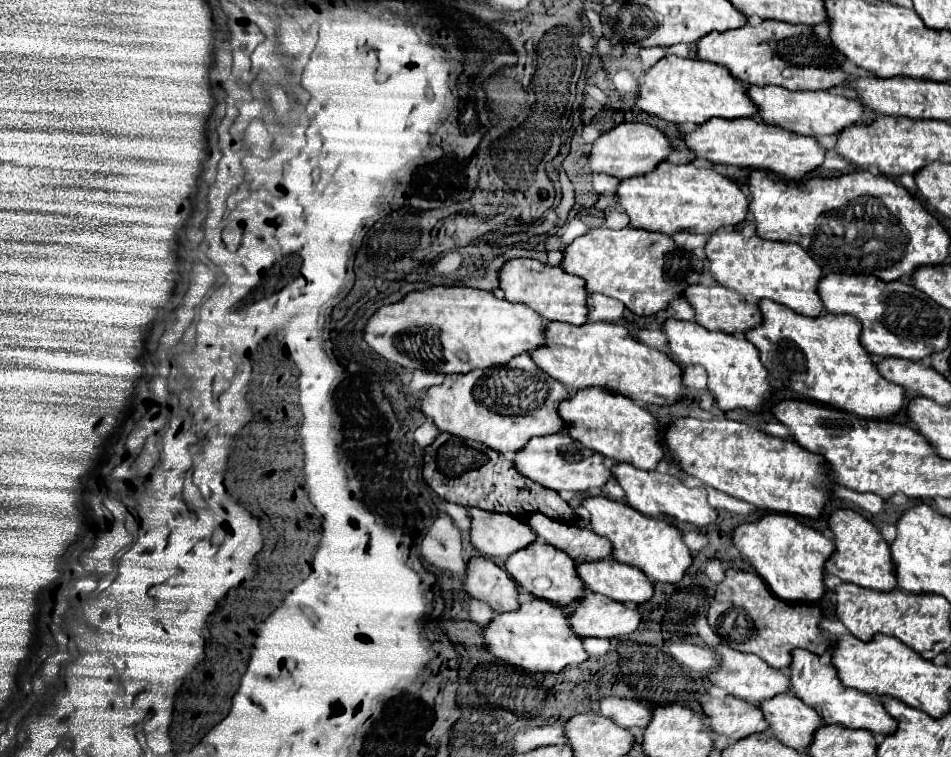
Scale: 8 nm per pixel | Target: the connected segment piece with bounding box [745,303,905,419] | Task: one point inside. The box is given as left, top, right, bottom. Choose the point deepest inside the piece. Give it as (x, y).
(826, 362)

